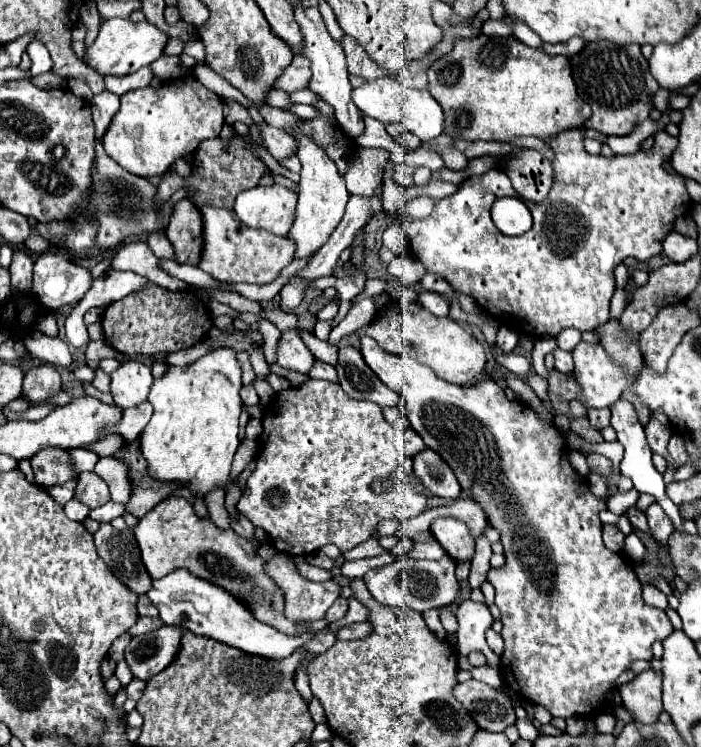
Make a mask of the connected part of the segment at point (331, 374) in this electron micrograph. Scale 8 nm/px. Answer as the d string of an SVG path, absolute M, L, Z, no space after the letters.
M315 359L315 365L311 369L311 377L313 379L327 379L327 381L333 381L333 383L339 383L339 377L337 377L337 371L335 367L323 363L323 361L317 361Z

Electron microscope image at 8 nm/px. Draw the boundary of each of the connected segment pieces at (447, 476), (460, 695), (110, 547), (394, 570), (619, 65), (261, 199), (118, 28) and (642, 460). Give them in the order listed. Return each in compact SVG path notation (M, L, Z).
M425 449L413 457L413 471L415 471L415 477L433 495L437 495L441 499L457 499L459 497L461 487L453 475L453 471L431 449Z
M469 679L465 683L457 683L453 687L453 697L461 701L461 705L481 729L503 731L515 723L515 709L511 699L481 681Z
M99 525L93 537L99 557L107 563L113 575L133 593L137 595L147 593L153 581L141 561L141 551L133 531L131 529L117 531L111 525Z
M443 555L439 561L415 561L397 559L391 565L371 569L363 577L369 593L387 607L409 607L419 613L427 609L437 609L451 605L459 593L459 583L455 579L455 561Z
M611 41L587 43L581 53L569 57L571 73L577 85L579 97L591 105L593 115L585 123L587 129L595 129L603 135L629 135L643 117L649 117L653 109L655 83L649 73L647 59L639 45L615 45Z
M271 185L243 191L237 195L233 209L245 225L285 237L293 225L295 203L295 191L281 185Z
M107 19L103 21L97 39L85 47L85 63L95 69L99 75L129 75L145 65L151 65L163 55L167 35L155 25L141 21L133 23L131 19Z
M617 399L613 405L611 405L611 427L615 429L617 433L617 441L625 447L625 457L621 461L621 467L619 471L633 481L633 487L639 491L639 493L649 493L657 499L657 503L665 509L665 513L671 517L673 525L677 531L681 531L681 523L683 523L683 517L679 515L679 509L677 505L665 495L665 483L663 483L663 477L661 473L653 467L653 461L649 461L649 443L645 439L645 431L643 431L643 425L637 421L637 411L633 409L633 405L627 401L627 399Z

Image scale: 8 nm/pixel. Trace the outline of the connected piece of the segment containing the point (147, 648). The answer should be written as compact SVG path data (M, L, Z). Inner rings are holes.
M163 625L151 633L133 637L125 651L125 661L129 663L133 675L147 681L173 663L177 649L181 649L181 633L181 627Z

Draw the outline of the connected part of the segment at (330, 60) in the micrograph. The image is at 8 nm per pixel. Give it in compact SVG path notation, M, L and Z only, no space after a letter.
M295 7L295 19L303 31L303 55L309 57L311 71L313 71L309 89L315 91L325 101L329 101L329 105L333 105L335 115L337 115L337 123L341 125L341 129L345 129L345 133L349 133L351 137L359 137L363 133L365 125L363 125L363 119L359 115L359 109L351 101L351 83L349 83L343 47L329 37L327 29L323 31L323 17L321 17L319 9Z

